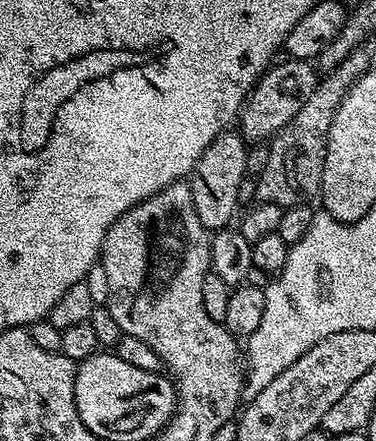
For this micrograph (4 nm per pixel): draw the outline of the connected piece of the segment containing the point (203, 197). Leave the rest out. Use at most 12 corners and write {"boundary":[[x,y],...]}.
{"boundary":[[226,129],[190,172],[210,233],[237,218],[249,144]]}

